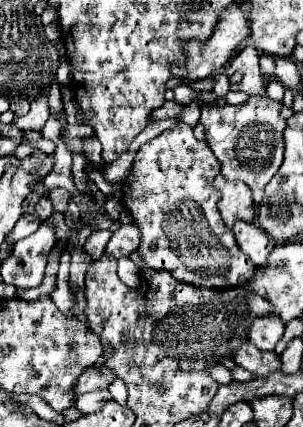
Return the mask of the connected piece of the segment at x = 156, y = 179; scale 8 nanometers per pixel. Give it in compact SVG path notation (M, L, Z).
M178 123L174 129L160 133L136 151L132 171L124 181L122 201L134 221L140 225L142 243L138 247L138 255L148 267L166 269L174 275L174 279L202 287L234 287L236 283L244 283L250 279L250 275L254 275L254 263L250 263L250 259L238 251L232 229L226 229L218 215L218 191L212 187L212 181L218 173L220 163L210 151L208 143L198 141L192 133L192 127L186 123Z

